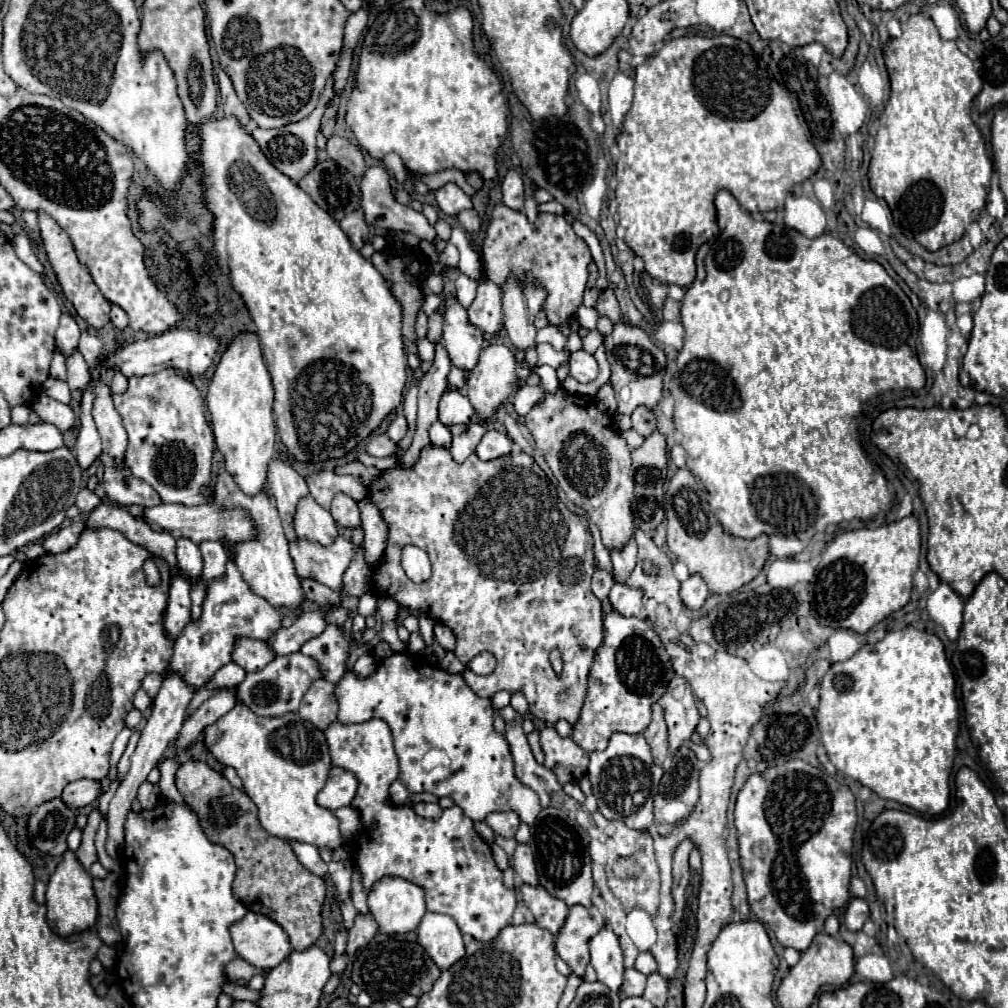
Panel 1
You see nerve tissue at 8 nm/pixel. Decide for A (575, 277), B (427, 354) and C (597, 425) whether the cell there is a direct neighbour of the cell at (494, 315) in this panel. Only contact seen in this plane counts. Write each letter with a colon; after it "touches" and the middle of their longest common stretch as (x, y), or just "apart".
A: touches (493, 281)
B: apart
C: apart

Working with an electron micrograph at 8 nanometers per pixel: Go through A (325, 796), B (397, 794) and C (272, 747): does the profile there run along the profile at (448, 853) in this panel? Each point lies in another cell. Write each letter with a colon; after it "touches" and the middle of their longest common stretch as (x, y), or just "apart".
A: touches (354, 776)
B: touches (390, 797)
C: touches (327, 747)

